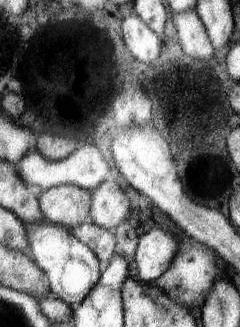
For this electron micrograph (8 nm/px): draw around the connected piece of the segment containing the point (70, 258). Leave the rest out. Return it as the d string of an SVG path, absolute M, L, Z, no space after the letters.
M43 221L38 226L27 228L30 253L35 263L43 271L50 293L63 300L71 307L77 307L99 283L102 272L98 267L99 259L91 247L76 239L66 229L53 227L52 223Z

